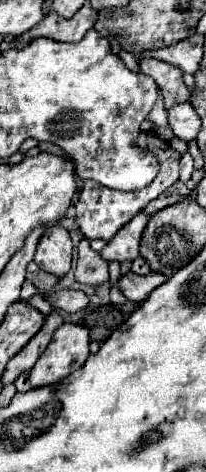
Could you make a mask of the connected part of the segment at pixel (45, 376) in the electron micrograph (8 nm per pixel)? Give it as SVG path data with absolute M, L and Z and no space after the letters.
M63 323L55 331L55 335L53 335L49 347L45 349L45 353L41 355L41 359L31 369L31 375L29 375L31 387L43 387L43 385L51 385L51 383L65 379L71 371L79 369L85 363L87 355L89 355L89 329L79 323Z

